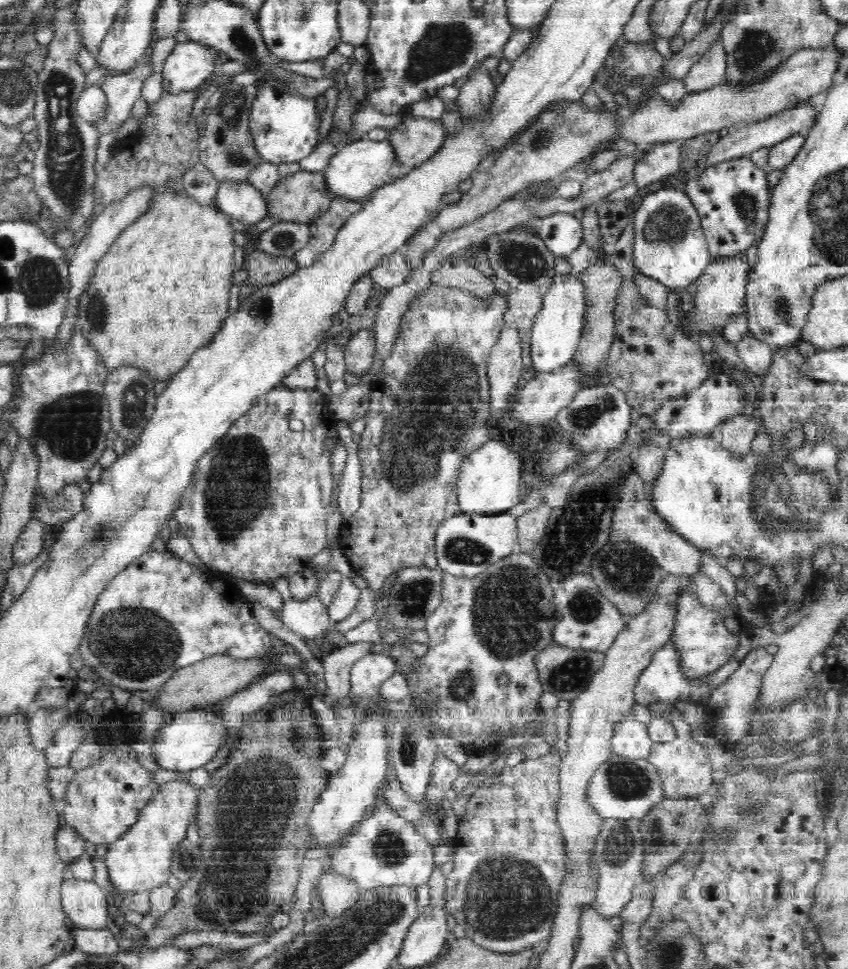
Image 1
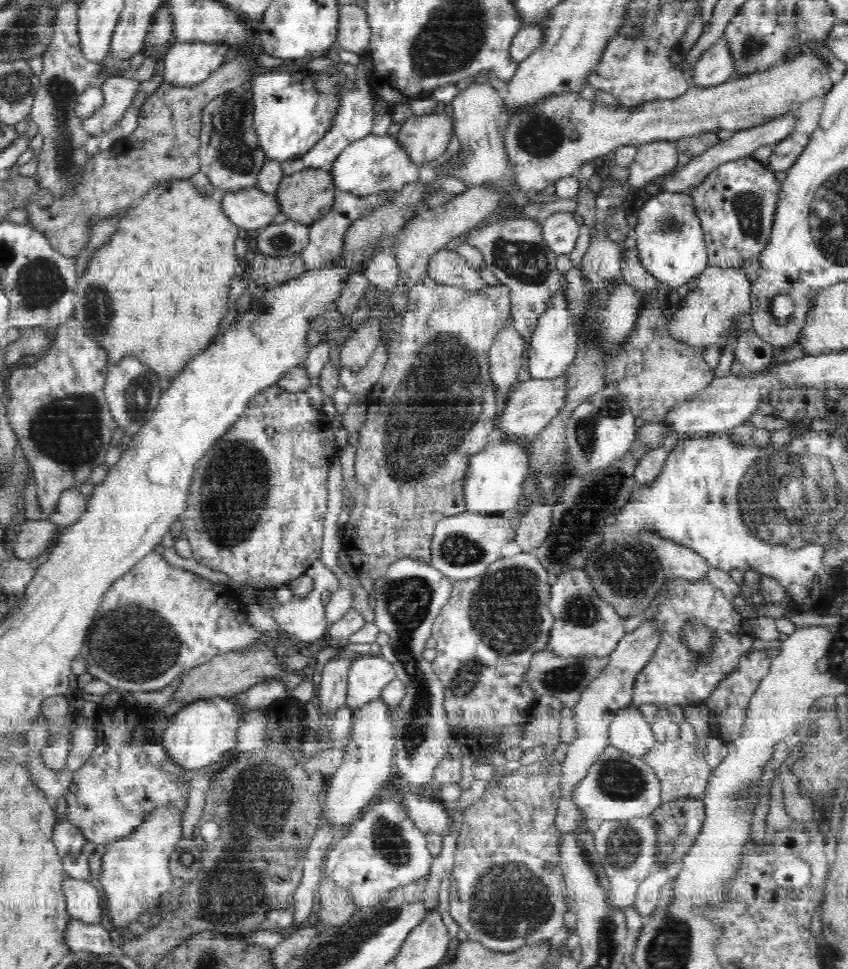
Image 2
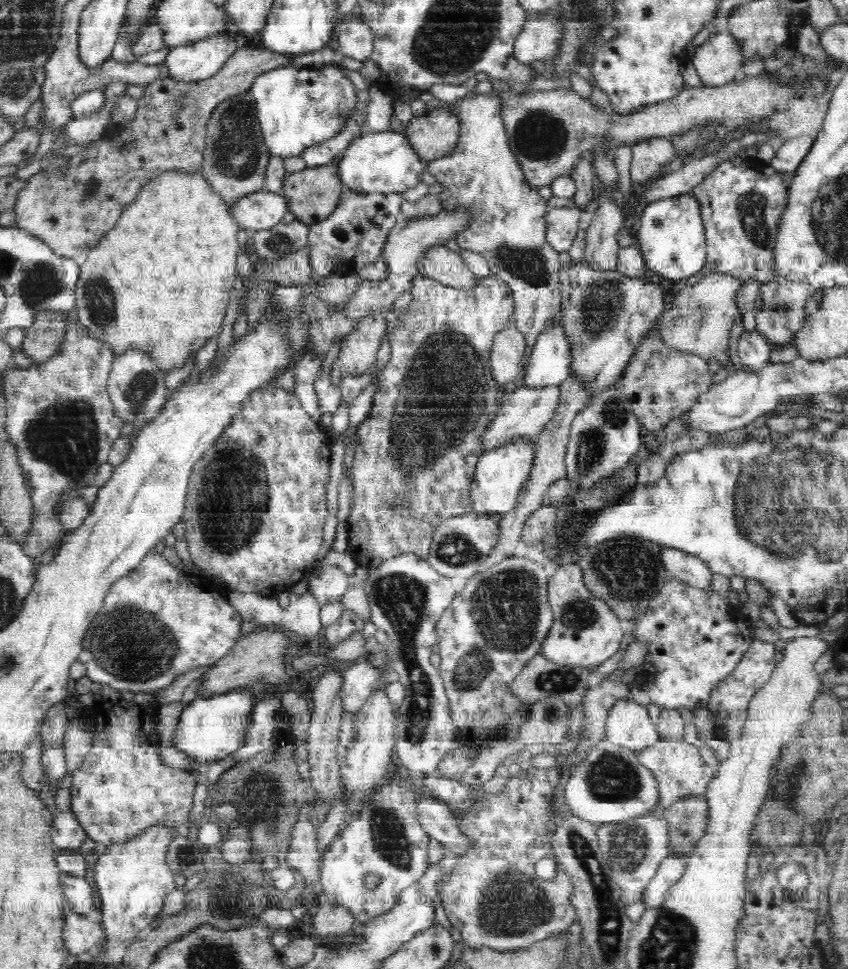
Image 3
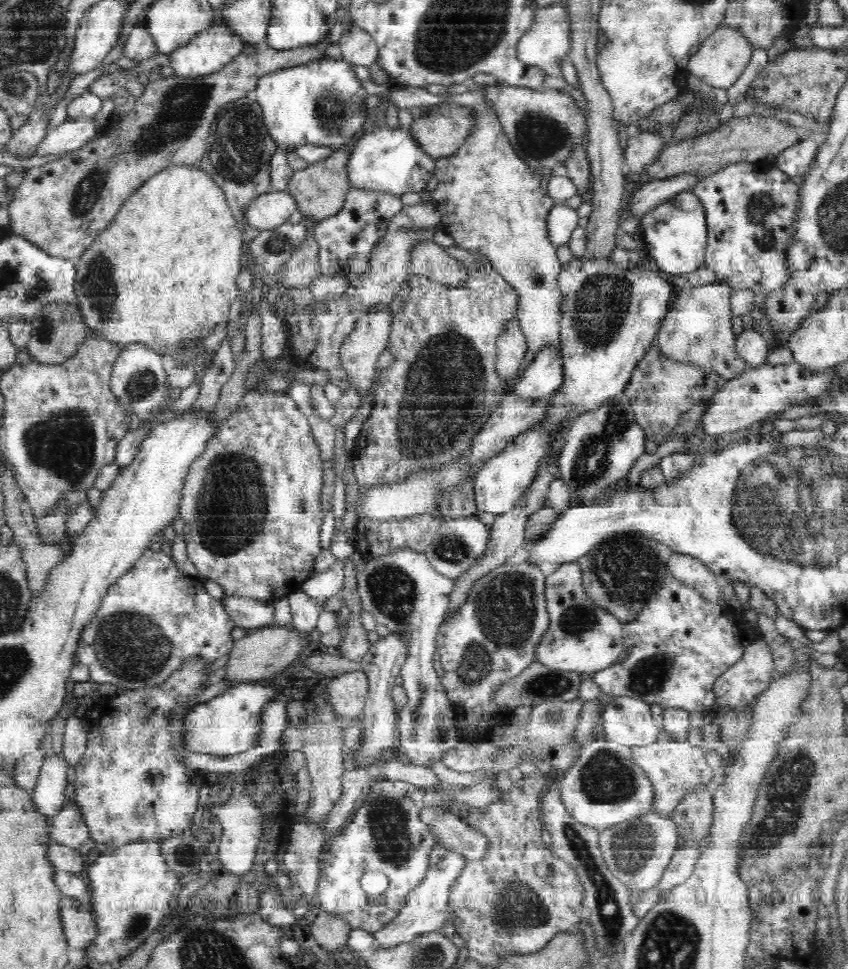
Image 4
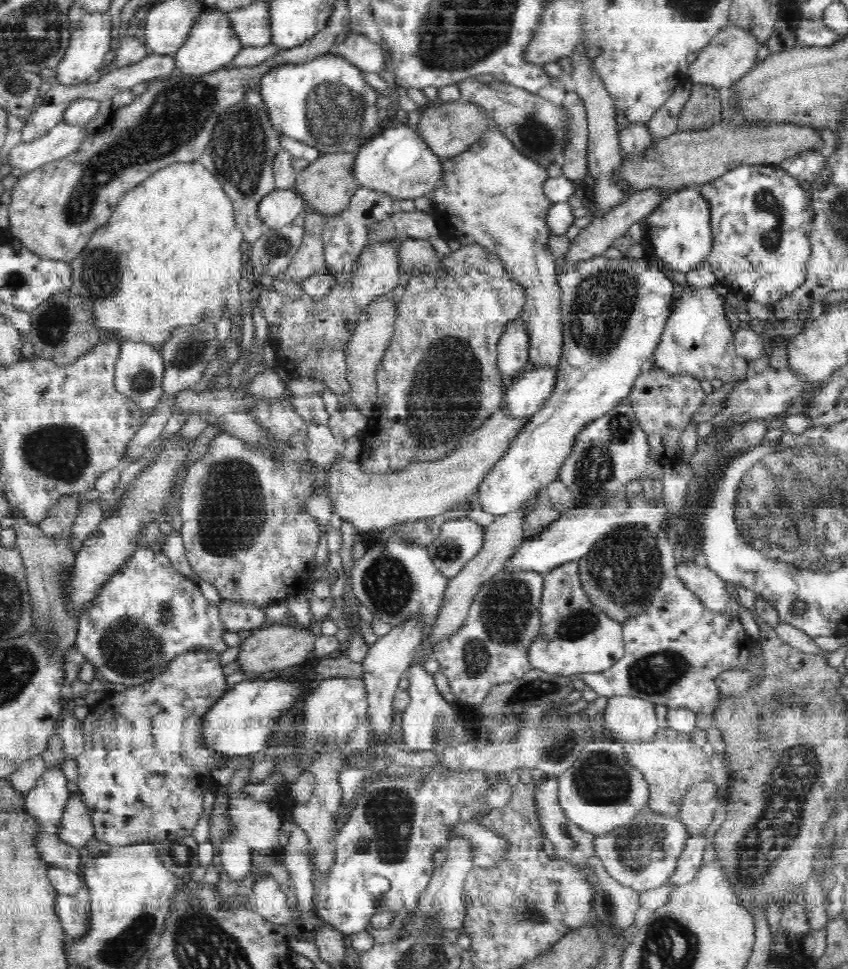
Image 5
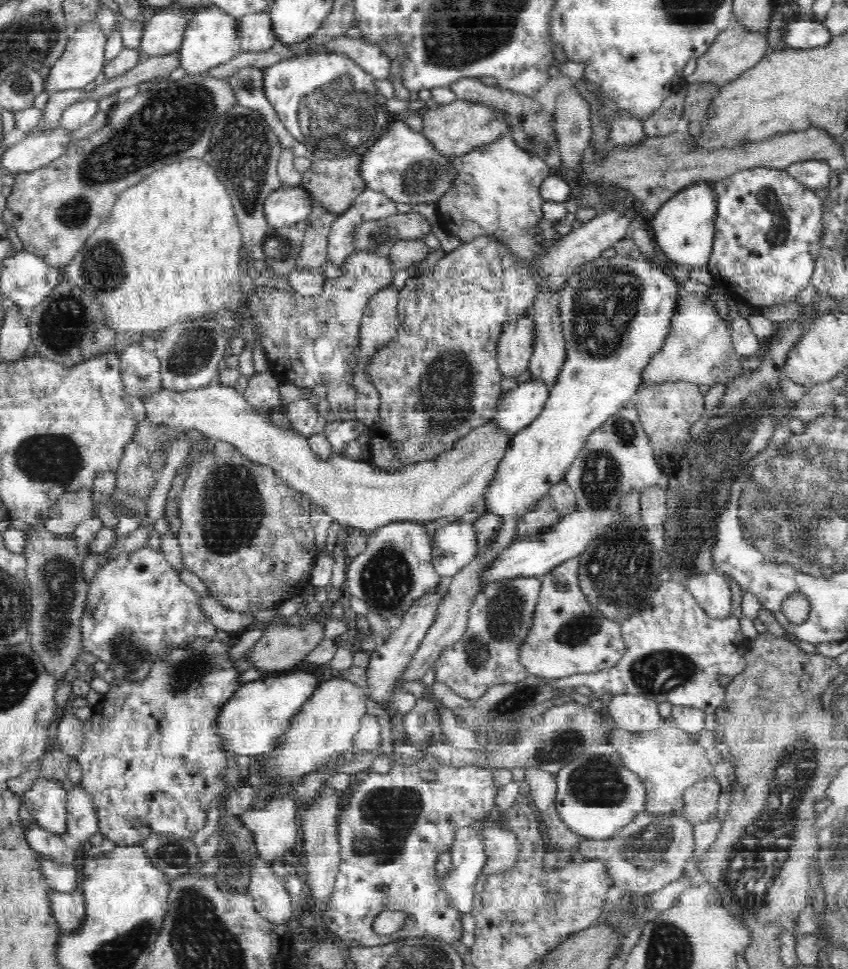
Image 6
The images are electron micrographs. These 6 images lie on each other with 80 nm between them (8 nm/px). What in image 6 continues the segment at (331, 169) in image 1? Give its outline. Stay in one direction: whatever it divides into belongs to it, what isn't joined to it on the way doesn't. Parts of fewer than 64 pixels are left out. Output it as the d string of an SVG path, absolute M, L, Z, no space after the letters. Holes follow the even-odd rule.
M397 121L369 146L367 152L361 157L359 170L366 187L384 193L394 202L404 202L410 205L435 204L436 206L441 194L451 187L451 181L455 175L451 160L452 158L438 153L422 133L414 132L406 123Z

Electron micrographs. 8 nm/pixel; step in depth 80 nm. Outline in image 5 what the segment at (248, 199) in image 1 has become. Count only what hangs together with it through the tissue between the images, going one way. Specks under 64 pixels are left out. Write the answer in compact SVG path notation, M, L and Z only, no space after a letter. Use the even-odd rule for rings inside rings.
M277 188L260 200L256 218L260 219L264 226L278 230L292 224L294 218L302 214L302 210L306 210L304 199L296 194L294 188L286 190Z

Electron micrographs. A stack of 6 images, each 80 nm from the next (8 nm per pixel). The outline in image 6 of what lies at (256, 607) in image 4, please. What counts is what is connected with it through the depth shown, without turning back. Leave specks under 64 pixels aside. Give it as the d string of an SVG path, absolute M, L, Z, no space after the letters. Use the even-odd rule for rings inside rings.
M199 596L200 599L200 613L206 615L210 622L224 632L238 636L241 632L251 627L252 613L238 613L234 612L222 605L219 600L212 597Z

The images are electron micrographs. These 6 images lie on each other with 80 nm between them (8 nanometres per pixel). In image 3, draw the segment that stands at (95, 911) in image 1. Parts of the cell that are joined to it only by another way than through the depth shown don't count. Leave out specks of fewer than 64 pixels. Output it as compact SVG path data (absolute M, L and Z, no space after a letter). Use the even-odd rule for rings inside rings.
M64 873L60 878L65 904L74 913L89 915L96 909L92 896L92 886L85 878L78 878Z

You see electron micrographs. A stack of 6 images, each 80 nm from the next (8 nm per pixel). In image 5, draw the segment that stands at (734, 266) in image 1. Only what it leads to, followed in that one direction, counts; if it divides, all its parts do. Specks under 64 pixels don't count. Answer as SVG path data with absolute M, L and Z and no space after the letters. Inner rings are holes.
M694 287L668 316L658 349L653 353L656 366L670 374L688 374L702 380L742 380L748 374L748 364L737 356L734 333L724 314L725 291L712 287Z

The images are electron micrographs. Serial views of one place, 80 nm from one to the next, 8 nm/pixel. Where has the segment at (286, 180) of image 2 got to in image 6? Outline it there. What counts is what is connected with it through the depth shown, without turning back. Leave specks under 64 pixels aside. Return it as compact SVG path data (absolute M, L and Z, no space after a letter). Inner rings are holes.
M352 154L346 157L325 157L314 162L301 177L301 188L307 192L317 206L332 213L343 213L354 204L360 192L366 187L360 176L361 156Z

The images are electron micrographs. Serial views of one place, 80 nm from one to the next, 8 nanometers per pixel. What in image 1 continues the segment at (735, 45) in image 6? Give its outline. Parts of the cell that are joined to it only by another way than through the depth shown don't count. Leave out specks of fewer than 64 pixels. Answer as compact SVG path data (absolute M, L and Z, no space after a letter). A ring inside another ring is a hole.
M718 40L706 50L697 63L692 65L683 79L685 89L691 93L718 86L724 80L726 68L726 54L722 42Z

